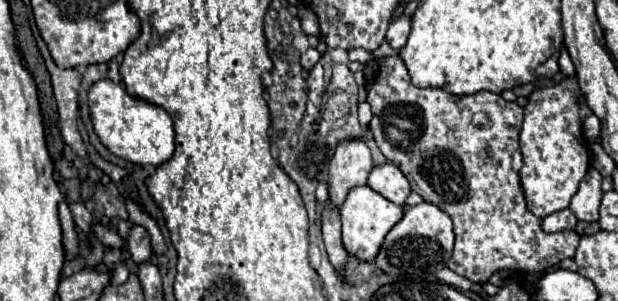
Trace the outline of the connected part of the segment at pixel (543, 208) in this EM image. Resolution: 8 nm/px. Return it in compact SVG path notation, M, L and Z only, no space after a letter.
M563 79L555 87L535 89L525 107L525 121L519 133L523 169L521 185L527 209L537 217L547 217L567 209L589 169L589 147L583 135L583 119L591 113L575 79Z

